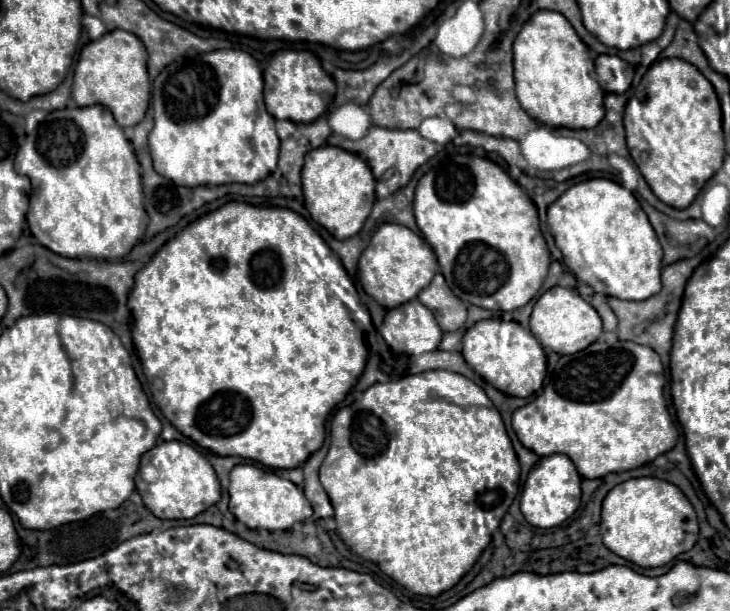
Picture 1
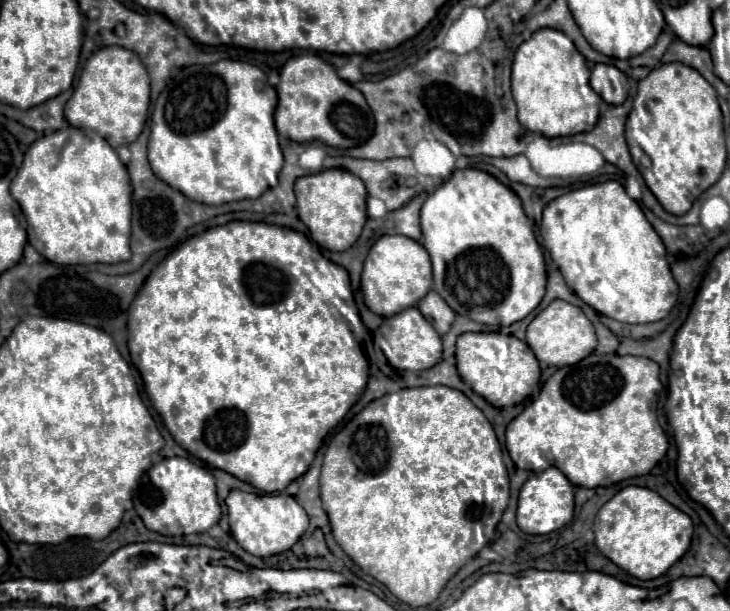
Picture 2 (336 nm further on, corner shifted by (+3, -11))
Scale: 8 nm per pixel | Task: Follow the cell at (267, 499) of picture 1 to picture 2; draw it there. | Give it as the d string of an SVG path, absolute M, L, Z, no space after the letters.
M234 489L226 497L226 507L228 507L228 521L230 521L232 537L242 549L258 557L270 557L270 555L288 551L308 529L306 511L288 493L258 495L258 493L246 493L246 491Z

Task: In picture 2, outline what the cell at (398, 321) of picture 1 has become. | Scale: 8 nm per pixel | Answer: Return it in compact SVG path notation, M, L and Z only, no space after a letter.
M410 307L384 319L384 323L376 329L374 341L384 351L388 363L398 371L422 371L434 367L442 359L442 341L440 335L430 327L418 307Z

